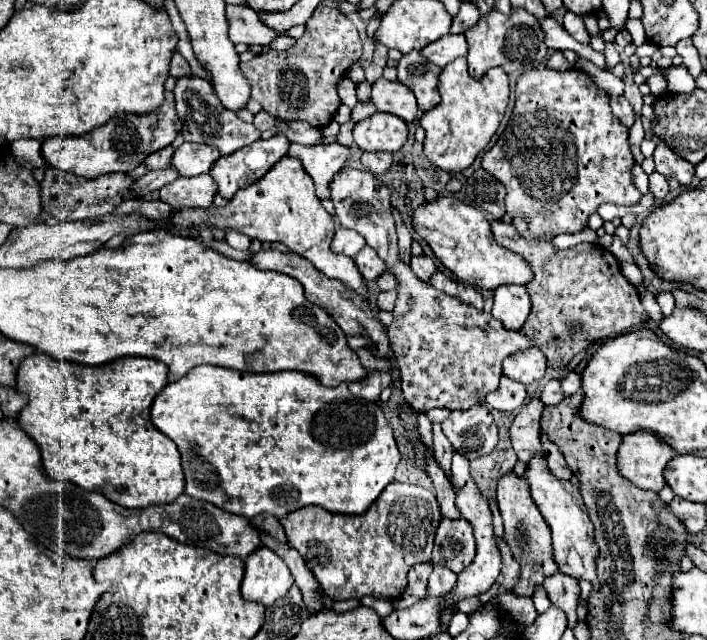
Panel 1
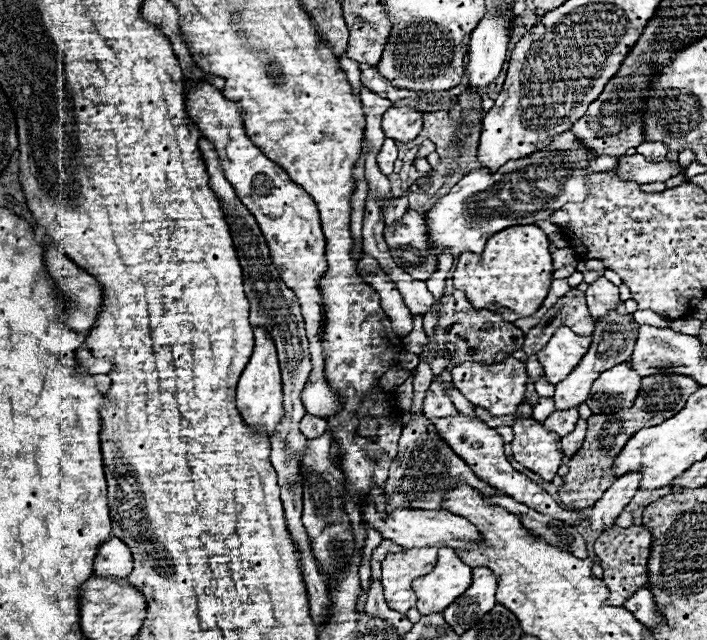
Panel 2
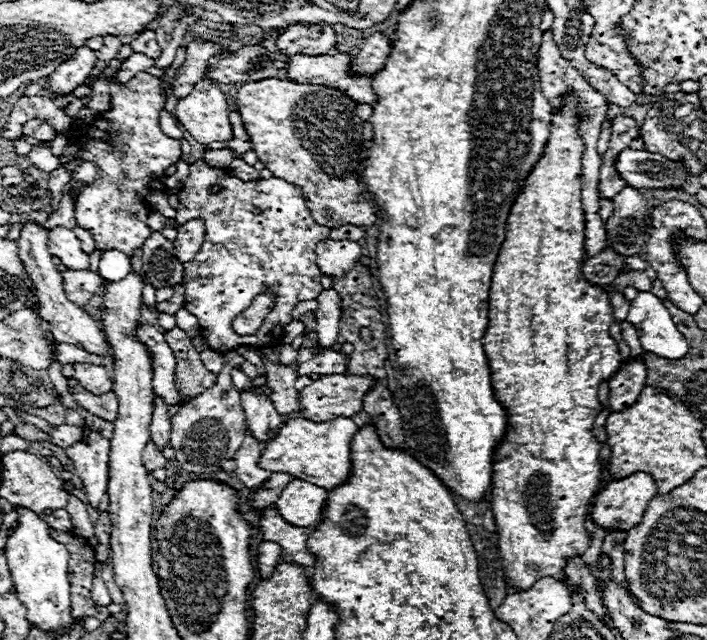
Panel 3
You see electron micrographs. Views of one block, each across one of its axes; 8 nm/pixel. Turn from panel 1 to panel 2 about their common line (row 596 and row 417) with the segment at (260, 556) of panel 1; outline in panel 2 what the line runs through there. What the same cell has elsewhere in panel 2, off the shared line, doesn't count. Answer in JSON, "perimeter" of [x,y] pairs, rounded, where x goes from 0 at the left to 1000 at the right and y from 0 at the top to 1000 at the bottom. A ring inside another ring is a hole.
{"perimeter":[[[371,509],[362,513],[359,553],[356,553],[351,572],[345,575],[342,588],[339,588],[337,613],[334,613],[334,631],[337,631],[337,641],[339,641],[342,653],[348,656],[348,663],[371,666],[376,672],[376,678],[388,678],[390,663],[402,650],[402,641],[399,641],[399,594],[396,594],[390,541],[388,541],[385,522]]]}

